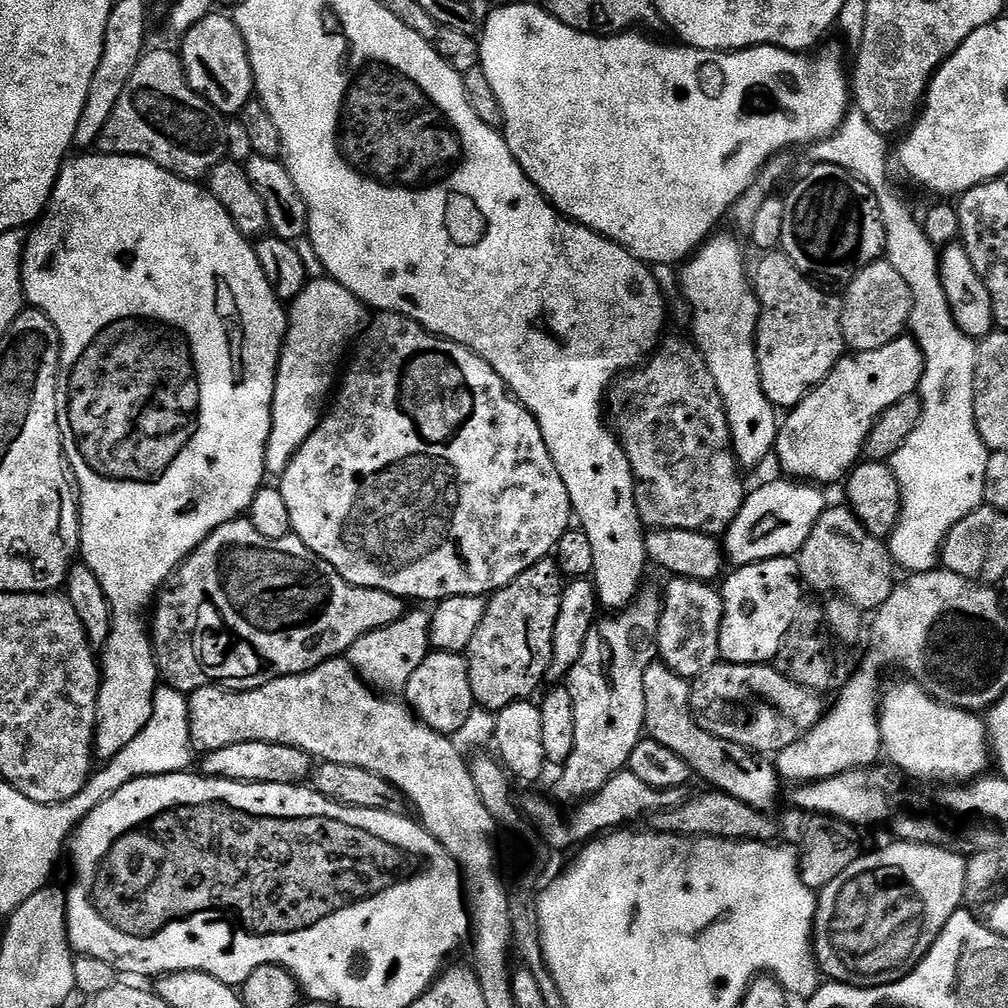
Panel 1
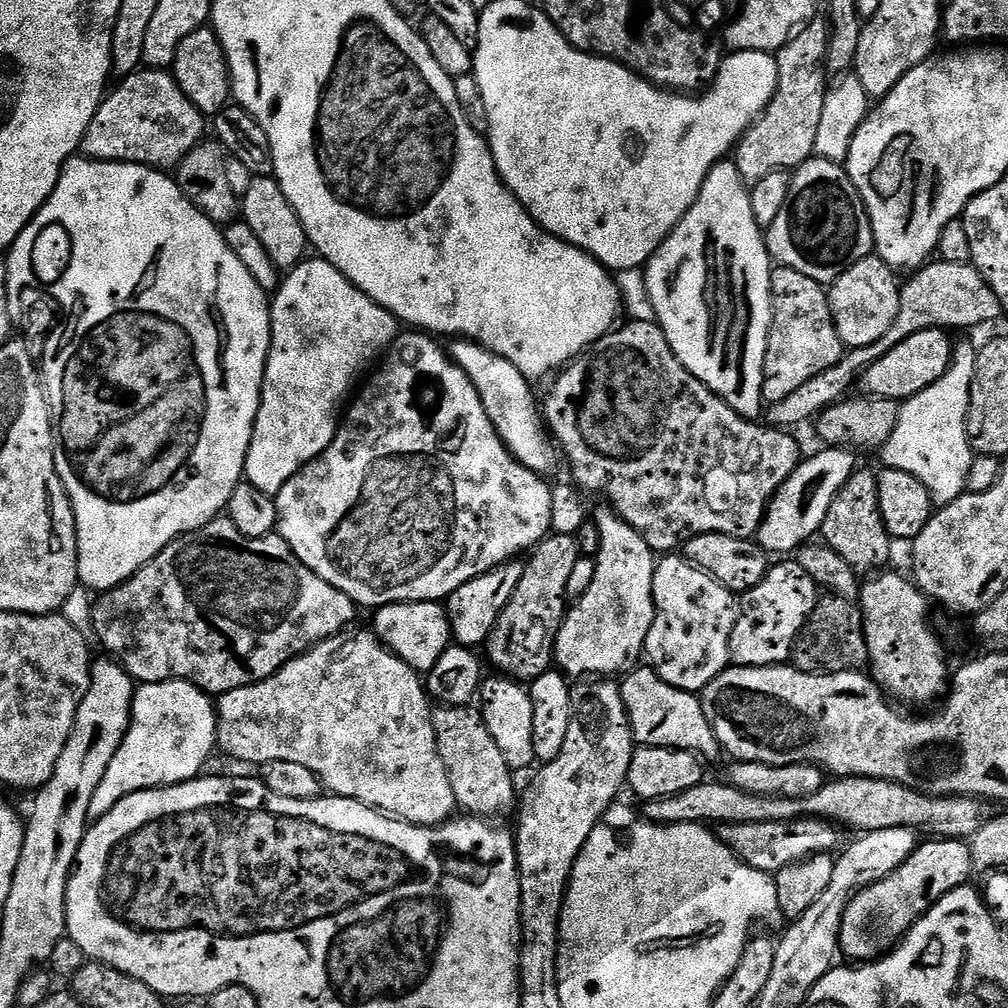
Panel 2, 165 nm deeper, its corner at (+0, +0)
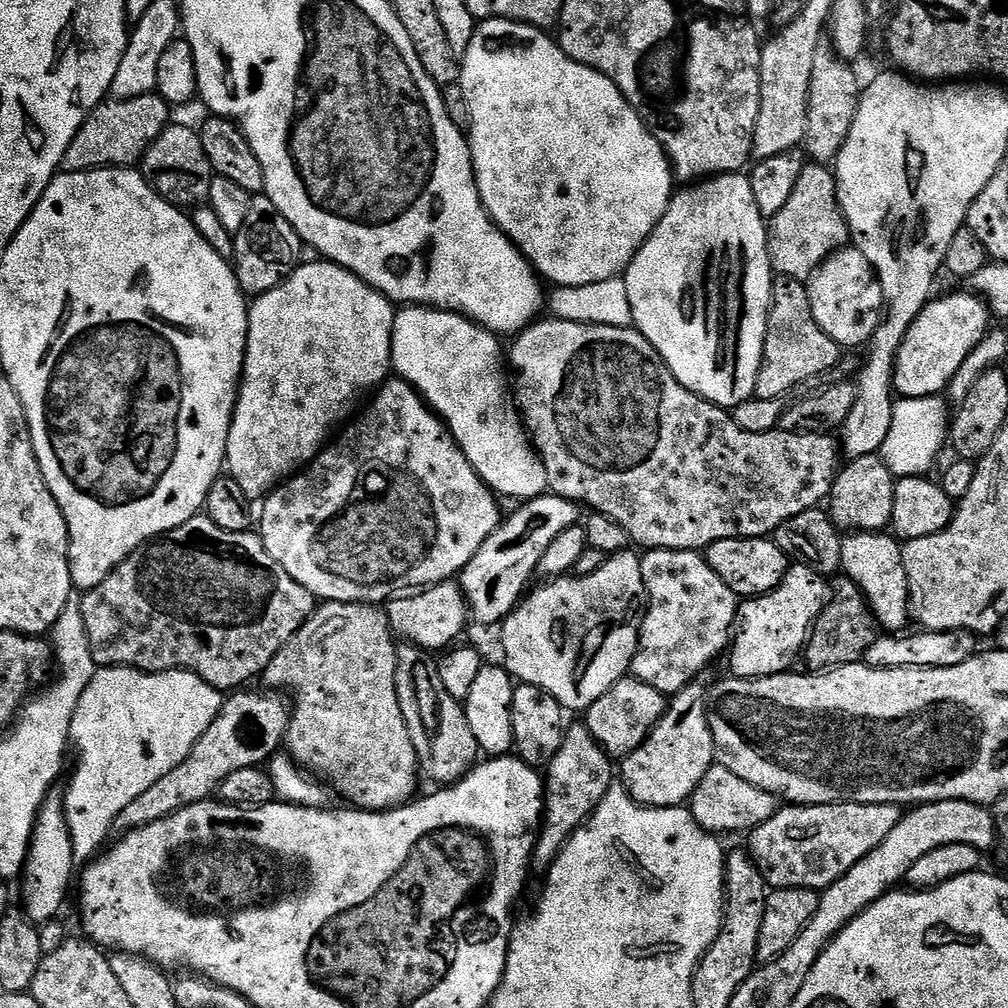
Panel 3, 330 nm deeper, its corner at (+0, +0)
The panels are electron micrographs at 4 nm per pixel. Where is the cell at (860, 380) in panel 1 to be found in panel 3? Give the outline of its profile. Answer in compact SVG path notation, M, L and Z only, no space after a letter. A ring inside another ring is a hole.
M967 290L944 296L941 300L929 300L918 318L914 318L910 330L906 330L906 338L896 352L896 365L892 371L895 395L906 400L940 396L954 374L958 374L958 366L966 362L970 350L974 350L990 331L988 320L990 313L984 301Z

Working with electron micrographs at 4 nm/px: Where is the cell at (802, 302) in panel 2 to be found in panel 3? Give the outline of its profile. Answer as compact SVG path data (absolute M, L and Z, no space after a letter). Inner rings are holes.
M777 275L772 282L772 308L768 311L764 361L758 374L755 398L787 397L787 392L794 391L799 384L815 376L823 377L841 359L840 345L824 333L818 322L814 322L805 281Z

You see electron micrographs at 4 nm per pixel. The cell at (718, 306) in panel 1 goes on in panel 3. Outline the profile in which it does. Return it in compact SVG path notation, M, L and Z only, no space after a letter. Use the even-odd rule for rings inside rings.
M727 172L724 176L705 178L685 188L688 188L685 192L677 191L673 195L666 214L662 214L658 226L648 235L647 242L640 247L622 279L626 282L626 294L630 294L630 310L634 310L632 323L636 331L648 339L654 350L658 350L658 354L664 359L674 378L678 378L682 386L686 386L703 400L709 400L719 408L731 410L755 397L758 374L764 361L764 343L768 329L768 311L772 308L774 279L772 259L768 257L768 224L766 217L758 210L758 202L754 202L752 182L744 172Z

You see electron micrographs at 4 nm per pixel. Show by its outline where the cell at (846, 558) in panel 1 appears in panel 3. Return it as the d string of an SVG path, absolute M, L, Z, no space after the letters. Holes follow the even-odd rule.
M878 454L859 456L853 460L848 460L836 474L836 481L826 501L827 514L837 528L848 534L854 532L883 532L892 522L896 481L897 477L893 476L884 459Z

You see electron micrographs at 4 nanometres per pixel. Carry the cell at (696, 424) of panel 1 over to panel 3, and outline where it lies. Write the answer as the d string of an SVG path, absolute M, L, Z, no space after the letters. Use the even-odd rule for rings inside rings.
M540 318L529 324L513 339L516 341L512 344L512 352L510 348L510 368L511 371L512 368L516 371L514 399L522 417L522 424L538 459L546 466L547 491L551 495L574 500L585 509L614 518L614 522L618 522L618 526L622 526L622 530L630 534L632 544L636 546L641 544L644 550L690 552L707 550L714 542L722 542L726 538L741 540L759 536L771 537L778 530L778 526L782 526L782 522L802 514L807 508L820 508L827 501L836 481L836 474L842 467L842 449L835 435L783 430L750 434L736 425L729 409L719 408L709 400L703 400L686 386L682 386L682 382L674 378L674 374L658 354L658 350L654 350L654 346L650 346L648 339L636 331L635 327L619 328L566 322L555 318L544 319Z

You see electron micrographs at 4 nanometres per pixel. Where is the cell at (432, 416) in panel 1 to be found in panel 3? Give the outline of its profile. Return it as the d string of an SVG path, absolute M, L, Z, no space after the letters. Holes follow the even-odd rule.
M389 378L380 385L375 396L376 401L364 413L361 411L347 425L348 432L341 431L307 468L281 484L263 501L264 512L262 508L258 516L259 538L266 546L266 550L270 550L270 556L274 558L274 562L278 562L282 570L286 570L290 578L294 578L294 582L306 586L306 590L310 590L312 596L324 602L337 600L343 604L380 606L409 590L423 590L432 587L433 584L441 584L444 580L459 577L470 562L470 558L478 554L482 542L486 542L486 538L490 538L490 534L494 534L494 530L502 523L501 501L496 493L476 473L474 466L470 466L466 454L457 446L456 439L448 433L448 427L444 421L425 404L419 392L405 380Z

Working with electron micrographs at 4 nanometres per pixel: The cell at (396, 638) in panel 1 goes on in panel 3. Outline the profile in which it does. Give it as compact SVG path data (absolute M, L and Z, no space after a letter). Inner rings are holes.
M452 580L433 584L432 587L415 594L401 594L387 601L386 611L392 631L401 641L427 650L444 650L455 645L459 641L456 639L463 634L464 627L470 624L468 601L464 599L464 590L459 583Z

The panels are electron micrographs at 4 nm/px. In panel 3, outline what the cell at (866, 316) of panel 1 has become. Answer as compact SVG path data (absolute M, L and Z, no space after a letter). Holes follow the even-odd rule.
M845 246L832 256L827 256L821 262L819 268L812 273L807 281L808 297L810 298L810 310L814 314L814 322L822 326L822 330L841 349L856 348L859 344L867 345L872 336L878 330L881 320L884 318L884 295L880 280L876 277L876 271L872 264L855 246Z

